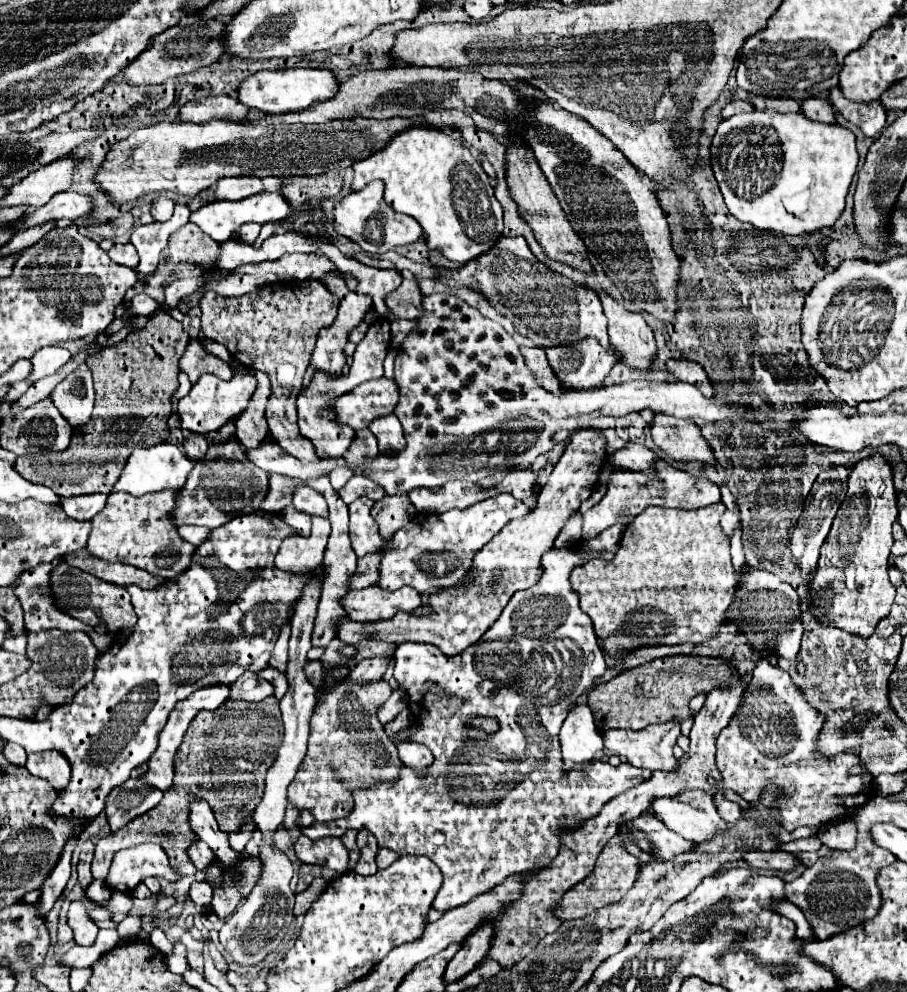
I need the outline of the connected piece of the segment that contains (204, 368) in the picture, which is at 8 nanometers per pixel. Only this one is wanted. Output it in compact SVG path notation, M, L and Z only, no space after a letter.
M197 339L189 341L187 351L181 357L181 371L187 373L191 383L195 383L205 373L213 373L219 379L231 379L233 377L233 369L225 361L221 361L213 355L207 355Z

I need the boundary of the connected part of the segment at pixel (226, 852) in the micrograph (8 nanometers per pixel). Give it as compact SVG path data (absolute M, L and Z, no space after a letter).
M193 799L191 801L189 827L193 829L193 833L201 841L205 841L215 851L217 859L225 863L225 869L231 871L235 875L235 879L239 879L237 873L235 873L235 863L237 863L239 853L229 847L227 835L223 831L219 831L215 815L213 815L213 811L211 811L211 807L209 807L207 801L203 801L203 799Z

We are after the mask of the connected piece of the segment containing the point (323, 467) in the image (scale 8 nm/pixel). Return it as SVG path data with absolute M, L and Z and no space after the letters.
M265 443L265 445L259 445L257 449L245 449L245 453L247 453L249 461L253 461L253 465L265 469L267 473L279 473L279 475L301 479L301 481L319 479L321 475L331 473L333 467L347 465L345 459L341 459L341 457L303 465L297 457L285 453L277 443Z

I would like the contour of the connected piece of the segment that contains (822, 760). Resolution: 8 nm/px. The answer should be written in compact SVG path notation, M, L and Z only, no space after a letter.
M759 659L753 669L751 683L747 685L745 695L741 697L741 705L735 713L743 715L741 717L733 715L731 723L717 735L717 769L721 771L725 785L735 793L739 793L749 803L757 803L763 791L769 791L771 785L777 785L781 799L771 807L771 815L777 817L787 831L793 831L803 825L819 829L825 821L837 821L839 817L851 819L853 807L859 809L867 801L871 787L865 783L871 781L873 777L863 773L851 777L847 773L853 765L859 765L859 755L853 751L845 751L837 753L835 757L825 757L817 749L817 739L825 723L825 715L805 701L803 693L791 681L789 673L785 673L781 667L771 665L767 659Z

